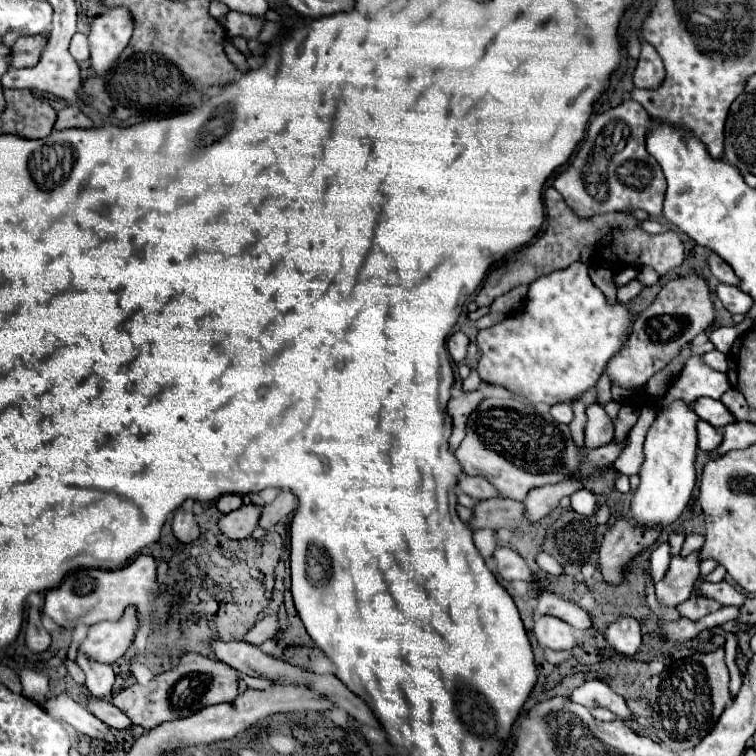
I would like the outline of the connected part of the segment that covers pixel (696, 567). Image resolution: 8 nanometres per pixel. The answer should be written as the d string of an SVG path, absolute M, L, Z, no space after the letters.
M700 551L690 553L688 557L676 555L666 571L664 579L656 583L658 601L664 605L676 607L678 603L692 597L692 585L700 575Z

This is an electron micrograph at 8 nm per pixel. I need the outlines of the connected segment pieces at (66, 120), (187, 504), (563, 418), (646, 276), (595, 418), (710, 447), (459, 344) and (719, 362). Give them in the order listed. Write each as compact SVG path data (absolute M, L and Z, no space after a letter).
M70 105L58 111L58 121L56 121L56 129L68 129L68 127L92 127L92 121L80 111L78 105Z
M188 499L188 501L184 501L184 503L174 511L172 531L174 531L176 539L182 541L182 543L192 543L192 541L198 539L198 535L200 535L200 527L198 527L198 523L194 521L192 505L194 505L194 501Z
M566 403L566 405L554 405L550 407L550 415L558 421L558 423L564 423L568 425L572 421L572 407Z
M642 267L642 269L638 269L638 281L642 285L654 285L654 283L658 283L658 273L654 273L654 269L650 269L650 267Z
M590 403L586 409L588 415L588 425L586 425L586 447L594 449L594 447L602 447L608 445L614 439L614 423L608 417L608 413L598 405L598 403Z
M698 421L698 447L702 451L716 451L722 443L722 429L712 427L706 421Z
M462 331L454 333L454 335L448 339L448 353L450 353L450 357L454 359L454 363L460 363L460 361L466 357L468 343L470 343L470 339L468 339Z
M716 349L710 351L710 353L706 353L702 359L706 361L706 365L710 365L716 371L726 371L728 369L728 357L724 353L716 351Z

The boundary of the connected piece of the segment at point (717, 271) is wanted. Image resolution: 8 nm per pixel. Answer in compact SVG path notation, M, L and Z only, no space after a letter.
M712 253L708 257L708 267L712 271L712 275L720 281L720 283L726 283L726 285L738 285L738 277L736 273L730 269L730 265L726 265L726 261L722 261L716 253Z

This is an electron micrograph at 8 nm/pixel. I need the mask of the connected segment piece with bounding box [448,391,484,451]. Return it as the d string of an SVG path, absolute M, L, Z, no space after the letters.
M470 391L470 393L462 393L454 399L450 399L448 403L448 411L454 419L454 429L452 429L452 435L450 435L450 449L456 451L460 441L464 439L464 433L466 433L466 419L468 415L480 405L480 401L484 399L484 395L480 391Z

